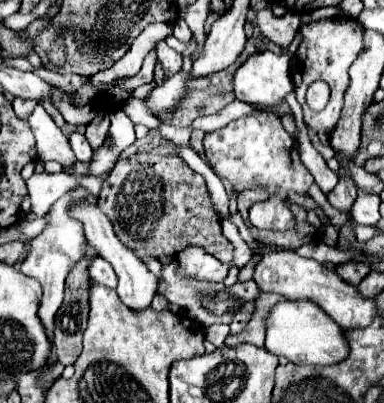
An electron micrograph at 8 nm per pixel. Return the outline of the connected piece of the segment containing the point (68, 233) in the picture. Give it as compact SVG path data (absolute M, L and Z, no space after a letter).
M64 194L54 206L52 210L48 212L48 218L50 218L50 224L48 228L36 236L32 242L30 242L30 254L28 258L20 264L20 272L30 276L30 278L36 278L42 286L42 298L40 298L40 308L38 308L38 318L46 330L46 336L52 340L52 330L54 330L54 316L62 304L62 294L64 294L64 280L68 276L68 270L74 266L76 260L80 260L80 256L84 254L86 246L86 238L84 238L84 230L82 230L82 222L78 220L72 220L68 216L68 208L72 204L72 198L70 194Z

